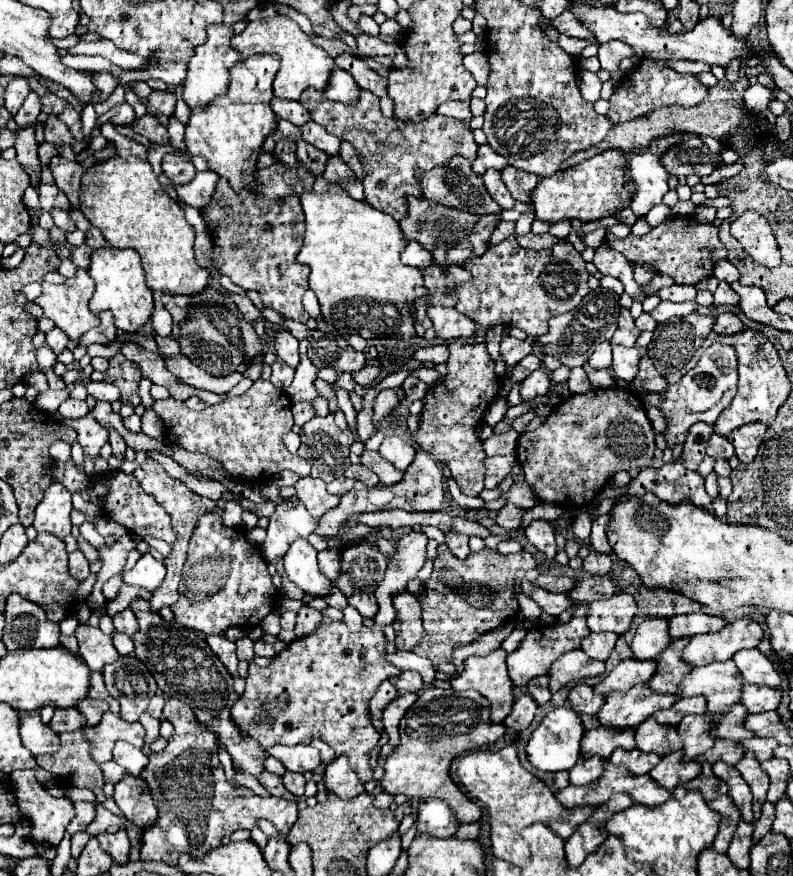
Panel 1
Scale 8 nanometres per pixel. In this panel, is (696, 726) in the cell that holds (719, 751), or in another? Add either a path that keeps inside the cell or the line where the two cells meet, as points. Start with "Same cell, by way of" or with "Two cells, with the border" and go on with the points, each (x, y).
Two cells, with the border (694, 761), (698, 756), (701, 756), (702, 754), (704, 754), (704, 752), (707, 752), (714, 745), (715, 739)

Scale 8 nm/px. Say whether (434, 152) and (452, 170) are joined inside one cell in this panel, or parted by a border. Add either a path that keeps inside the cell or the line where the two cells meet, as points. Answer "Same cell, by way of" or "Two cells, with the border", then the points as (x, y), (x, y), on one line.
Two cells, with the border (423, 197), (420, 180), (424, 172), (440, 164), (445, 164), (455, 155), (465, 156), (473, 161)

